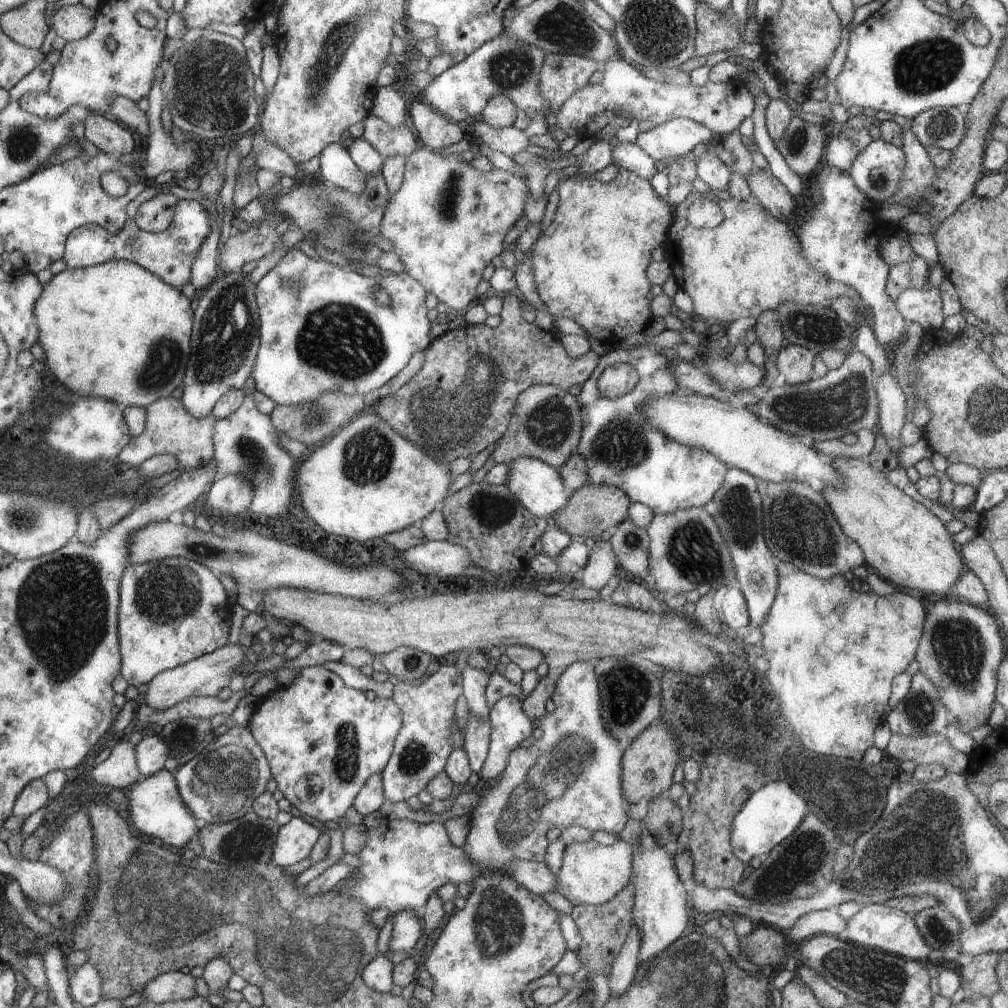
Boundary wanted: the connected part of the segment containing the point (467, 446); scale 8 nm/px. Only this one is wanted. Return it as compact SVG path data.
M506 295L498 326L463 325L436 337L433 344L425 350L425 361L418 374L401 386L400 390L382 397L373 411L391 427L394 426L399 435L417 444L418 448L433 456L439 463L448 465L456 458L473 458L500 439L509 428L516 412L518 395L523 390L532 385L554 385L564 390L588 381L601 356L590 349L584 356L573 359L566 352L560 337L552 330L540 329L535 323L528 323L522 317L525 308L526 304L516 295Z

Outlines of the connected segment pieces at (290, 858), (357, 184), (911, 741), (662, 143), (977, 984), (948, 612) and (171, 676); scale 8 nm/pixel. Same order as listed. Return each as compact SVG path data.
M292 817L288 824L280 827L271 862L286 868L304 860L311 853L320 833L318 828L301 817Z
M333 143L321 154L320 180L355 195L365 191L367 174L361 171L352 160L346 145Z
M946 733L920 735L917 737L892 734L885 751L888 752L887 756L894 758L894 760L898 760L898 762L900 762L900 760L902 760L902 762L910 760L910 762L913 762L915 765L936 763L937 765L943 766L948 774L964 774L970 762L969 755L956 750L948 740Z
M677 118L660 123L652 130L641 130L635 142L642 150L663 165L674 158L691 155L696 144L707 143L715 133L703 124L690 119Z
M998 951L982 953L973 956L970 964L956 966L961 976L962 988L964 990L967 986L969 988L966 998L974 995L991 997L1000 989L997 964L1001 954Z
M947 597L937 601L932 610L927 611L915 660L920 664L920 672L936 685L941 701L961 731L969 733L988 722L996 698L997 670L1005 658L1004 640L1000 636L997 618L986 606L971 605Z
M240 643L231 644L222 649L202 655L185 665L178 665L173 669L165 670L157 674L152 681L148 683L148 690L145 692L146 704L158 710L166 710L179 702L185 701L190 697L217 697L222 688L228 687L230 681L234 681L235 676L242 672L244 658L246 653L244 646Z

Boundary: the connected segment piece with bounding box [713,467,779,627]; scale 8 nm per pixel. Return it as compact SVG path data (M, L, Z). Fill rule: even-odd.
M731 467L725 474L725 481L714 495L718 512L714 520L726 539L737 574L737 586L747 604L749 622L760 627L773 605L779 585L778 560L768 548L763 532L762 499L758 492L759 478L738 467Z

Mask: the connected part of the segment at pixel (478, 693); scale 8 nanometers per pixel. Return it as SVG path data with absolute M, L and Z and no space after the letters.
M467 665L462 670L462 674L465 683L464 698L467 700L470 711L474 711L474 714L488 721L490 708L487 705L485 692L492 672Z

